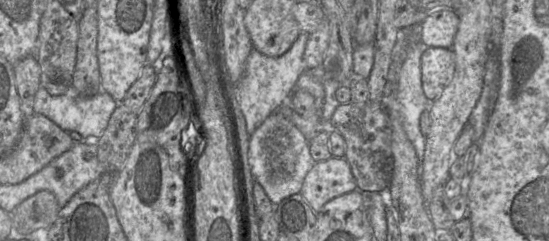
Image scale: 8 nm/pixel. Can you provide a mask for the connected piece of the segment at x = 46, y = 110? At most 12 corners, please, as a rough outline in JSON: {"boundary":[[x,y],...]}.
{"boundary":[[103,91],[52,96],[33,112],[66,132],[101,137],[117,102]]}

